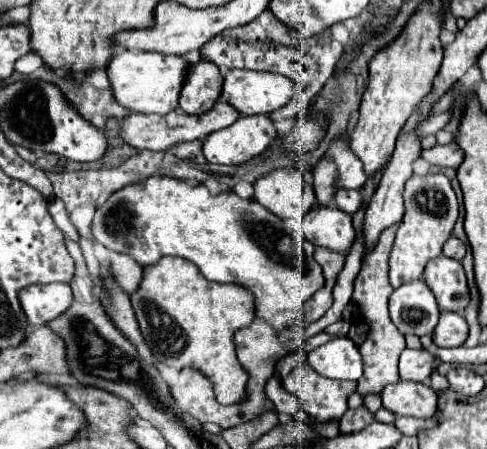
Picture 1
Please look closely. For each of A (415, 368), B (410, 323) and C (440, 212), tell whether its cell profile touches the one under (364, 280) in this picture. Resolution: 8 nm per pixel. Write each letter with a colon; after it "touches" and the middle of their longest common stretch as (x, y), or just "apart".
A: touches (397, 364)
B: touches (390, 315)
C: touches (389, 258)

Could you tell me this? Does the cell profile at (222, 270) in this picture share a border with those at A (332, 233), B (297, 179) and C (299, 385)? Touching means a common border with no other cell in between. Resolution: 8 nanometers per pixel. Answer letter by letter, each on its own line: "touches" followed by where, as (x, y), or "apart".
A: touches (309, 241)
B: touches (266, 208)
C: apart

